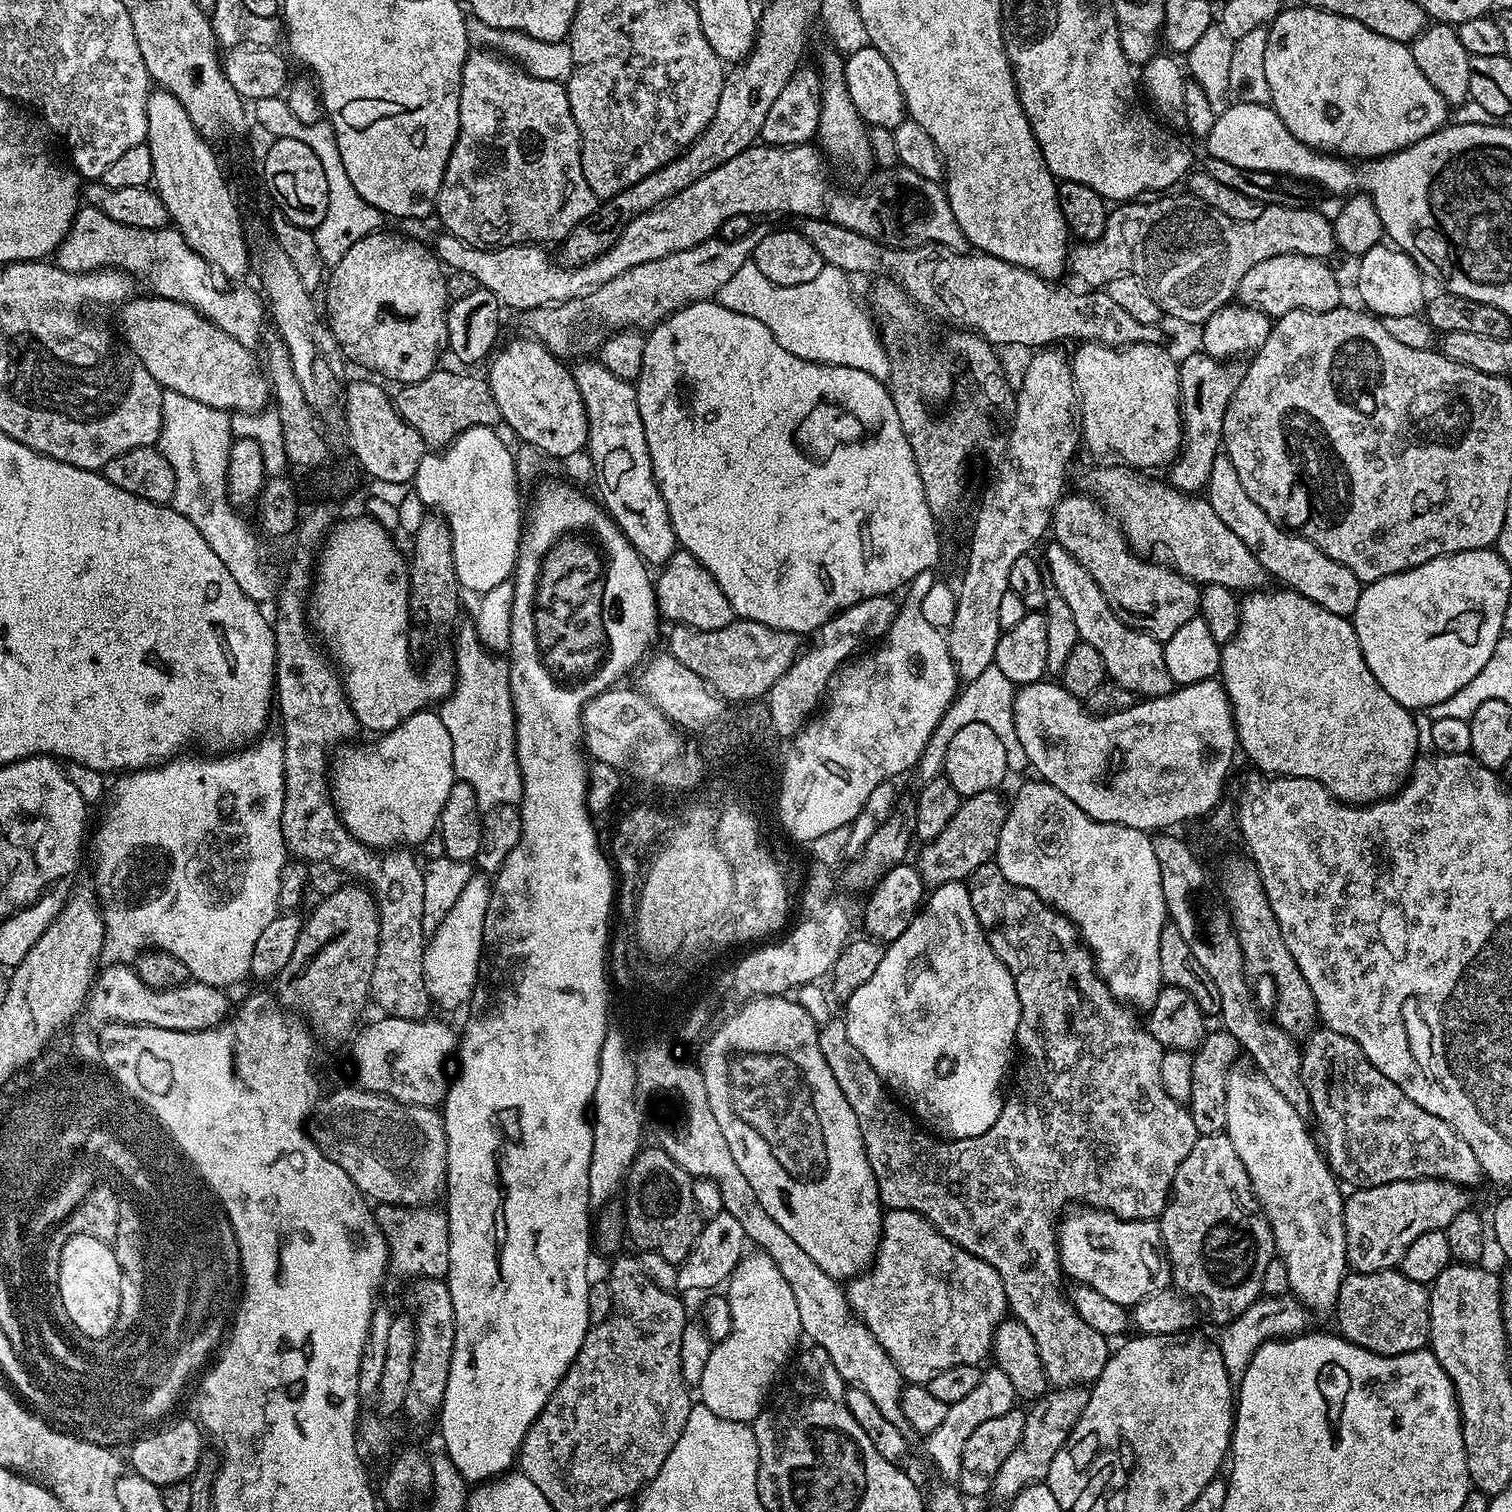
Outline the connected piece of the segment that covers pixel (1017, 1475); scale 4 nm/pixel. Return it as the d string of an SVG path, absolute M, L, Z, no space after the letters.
M1084 1386L1058 1388L1045 1392L1031 1405L1032 1412L1030 1408L1026 1415L1026 1426L1022 1430L1022 1438L1018 1442L1014 1454L1010 1454L1010 1458L1006 1458L1006 1462L1002 1462L1002 1470L998 1470L998 1474L994 1478L991 1491L993 1497L997 1496L1004 1502L1010 1502L1026 1486L1047 1481L1050 1462L1054 1462L1054 1454L1058 1454L1058 1450L1062 1450L1066 1438L1074 1430L1074 1426L1082 1414L1082 1410L1086 1410L1089 1395L1089 1389Z

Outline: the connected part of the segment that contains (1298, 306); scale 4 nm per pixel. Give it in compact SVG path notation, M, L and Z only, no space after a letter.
M1282 254L1278 258L1266 258L1266 262L1258 262L1245 274L1238 289L1239 303L1257 308L1266 315L1279 318L1294 310L1306 310L1307 312L1329 312L1341 307L1340 284L1336 276L1327 268L1323 259L1314 256L1299 256L1298 254Z

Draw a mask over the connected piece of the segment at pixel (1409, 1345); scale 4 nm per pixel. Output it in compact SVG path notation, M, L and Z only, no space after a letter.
M1399 1270L1349 1271L1336 1295L1334 1317L1339 1335L1379 1356L1421 1351L1429 1343L1428 1294L1425 1285L1406 1278Z

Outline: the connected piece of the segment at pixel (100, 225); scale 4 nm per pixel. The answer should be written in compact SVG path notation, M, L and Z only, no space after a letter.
M84 206L73 218L64 240L55 248L54 263L57 268L67 272L96 272L99 268L118 268L139 283L141 280L149 284L152 287L149 289L155 295L188 304L211 324L226 330L226 334L242 342L242 346L255 349L261 343L260 327L264 324L264 316L266 320L265 301L259 295L256 297L254 293L243 292L240 288L233 292L215 288L208 277L208 261L203 260L188 245L184 235L175 226L135 228L114 222L114 218L108 218L102 214L102 210Z

